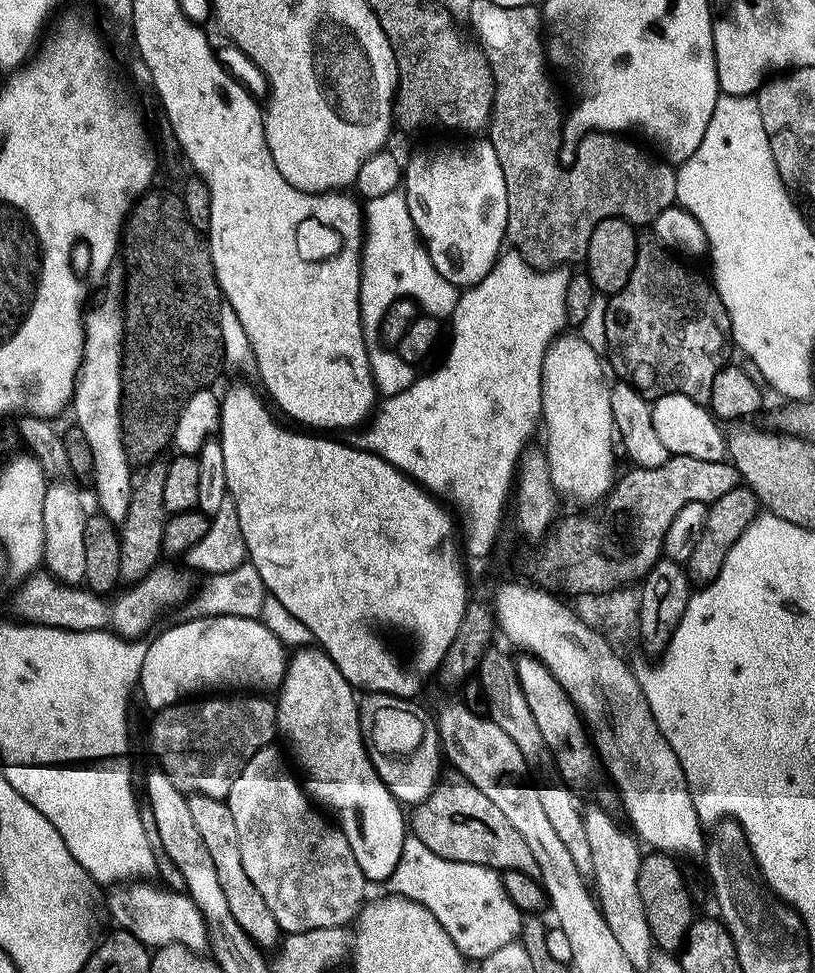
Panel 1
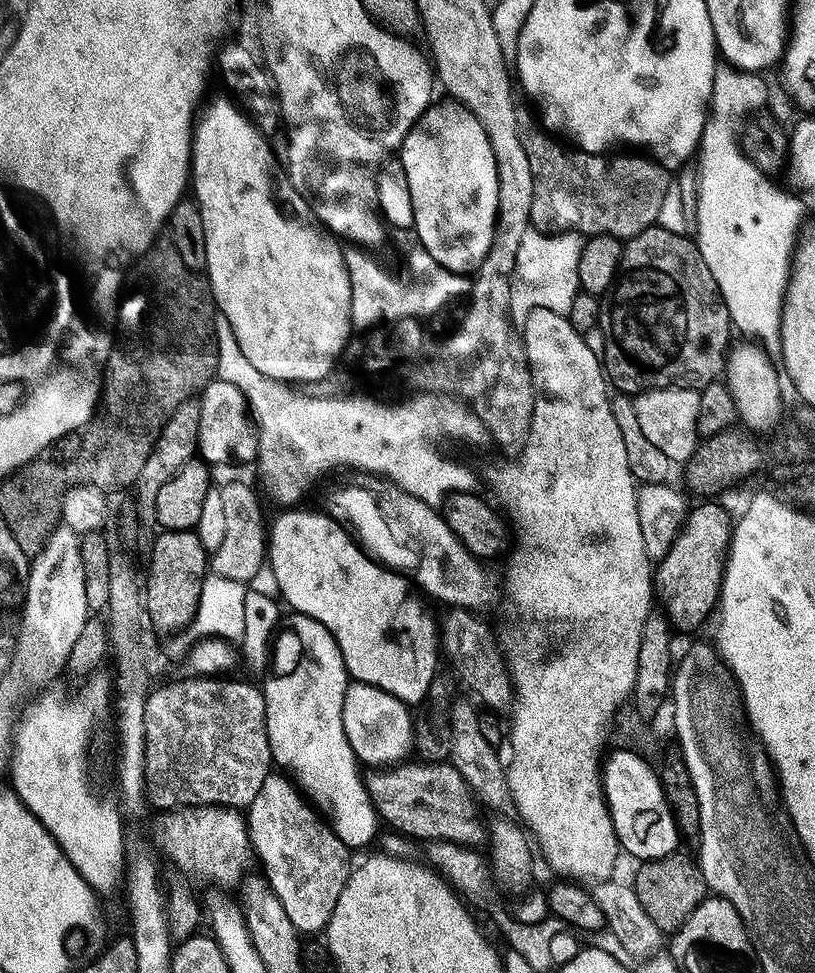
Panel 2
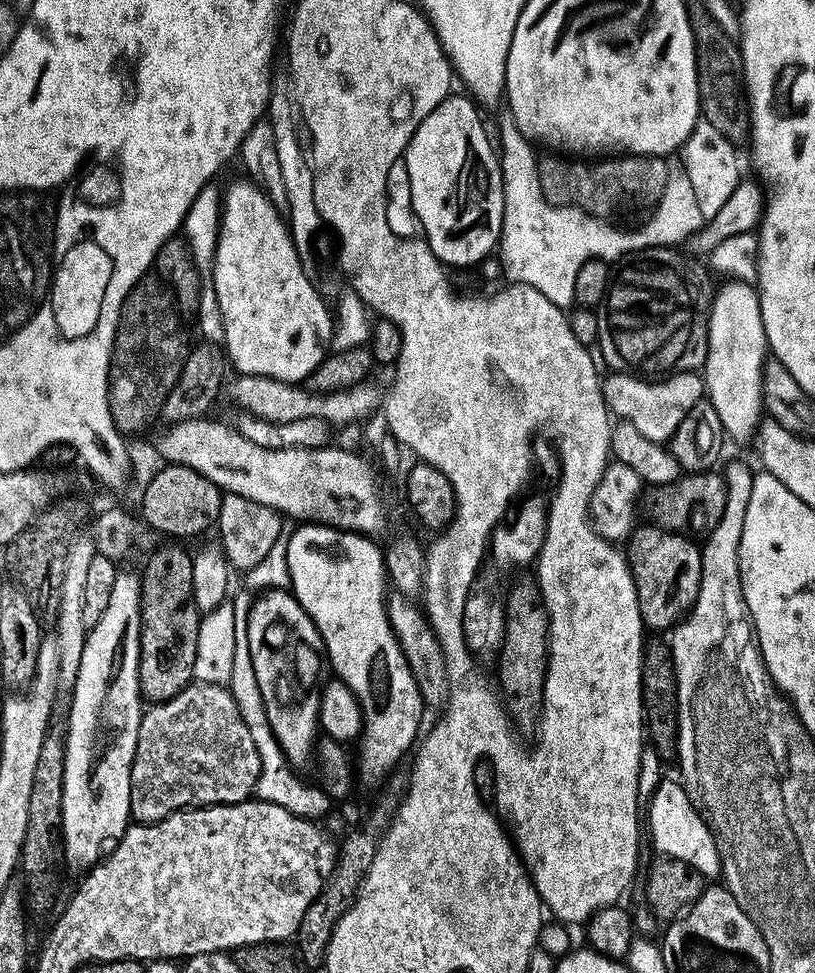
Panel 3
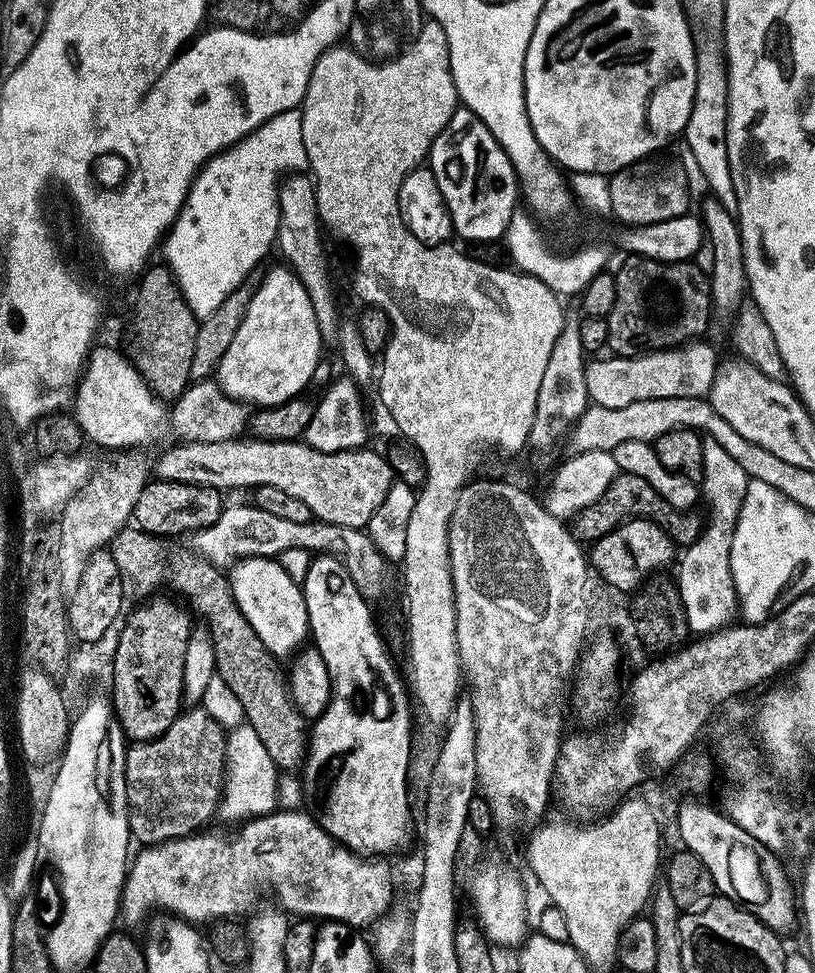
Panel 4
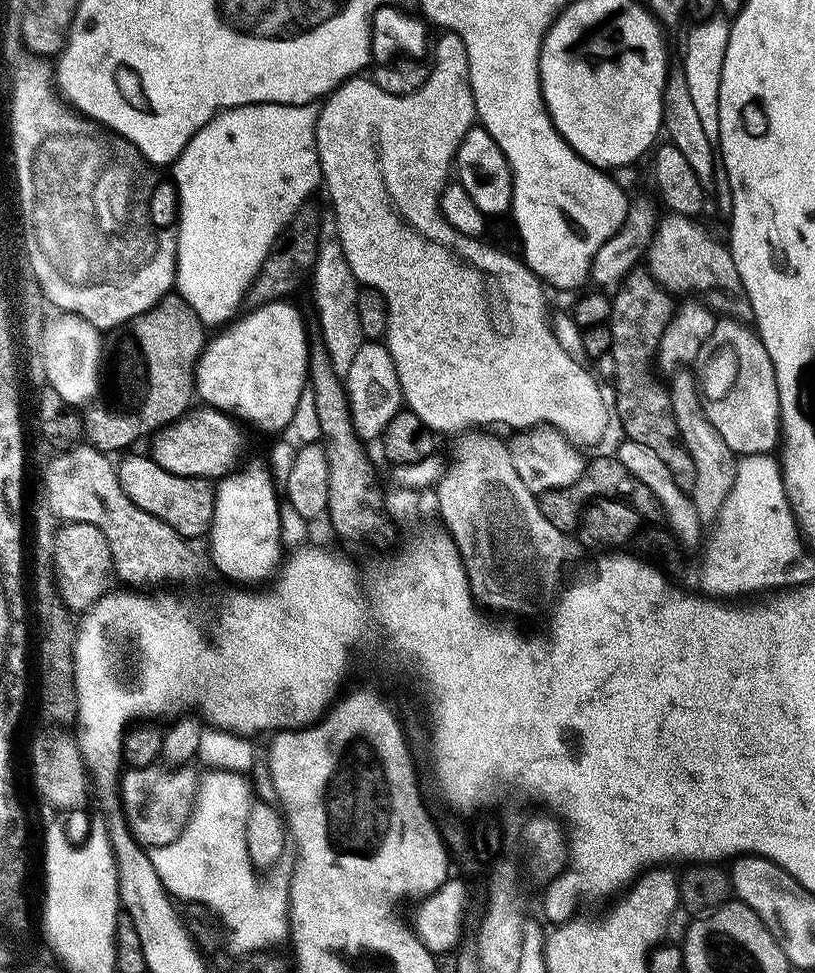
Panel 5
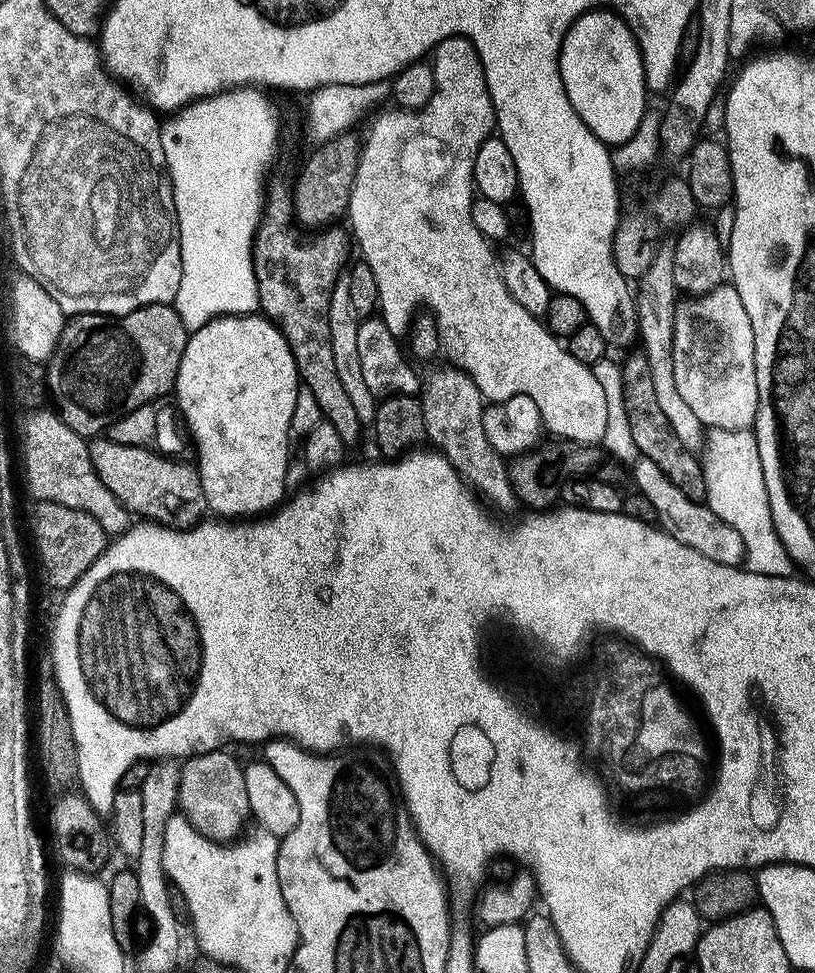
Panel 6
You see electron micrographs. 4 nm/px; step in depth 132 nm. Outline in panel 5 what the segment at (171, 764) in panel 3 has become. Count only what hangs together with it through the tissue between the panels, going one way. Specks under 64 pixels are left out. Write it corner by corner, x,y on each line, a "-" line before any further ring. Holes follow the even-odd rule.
168,766
128,768
119,777
118,795
124,820
132,837
148,850
170,846
170,842
174,842
174,838
182,834
186,822
192,817
199,785
200,776
192,766
181,767
179,771

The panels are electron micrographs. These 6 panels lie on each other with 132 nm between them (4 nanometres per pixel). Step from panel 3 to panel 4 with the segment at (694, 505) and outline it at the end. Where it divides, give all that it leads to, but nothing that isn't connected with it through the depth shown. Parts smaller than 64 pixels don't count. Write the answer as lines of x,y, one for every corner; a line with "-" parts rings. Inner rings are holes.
620,472
593,505
586,506
572,517
570,531
581,542
595,542
606,534
610,534
610,530
614,530
627,519
649,520
667,534
673,545
687,546
699,538
700,532
704,528
704,520
692,515
696,514
685,514
681,509
670,506
670,502
666,502
666,498
662,498
658,494
658,490
654,490
654,486
650,486
650,482
646,482
646,478
642,478
638,474

